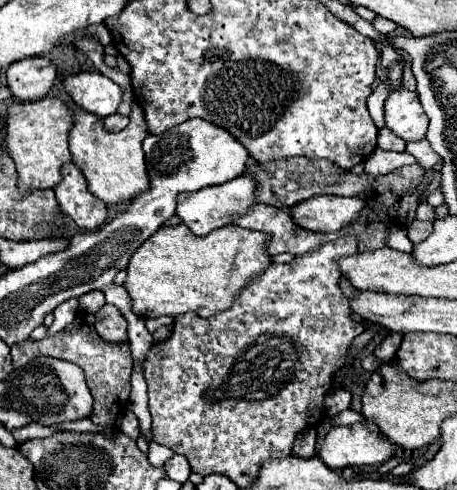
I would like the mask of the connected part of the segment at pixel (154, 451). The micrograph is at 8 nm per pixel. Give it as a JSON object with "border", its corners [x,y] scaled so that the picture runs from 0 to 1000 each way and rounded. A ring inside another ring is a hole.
{"border":[[[328,904],[328,916],[324,916],[324,941],[337,949],[337,953],[350,953],[350,949],[359,949],[363,945],[363,937],[372,937],[381,924],[368,916],[368,912],[359,912],[359,908],[350,908],[350,904]]]}

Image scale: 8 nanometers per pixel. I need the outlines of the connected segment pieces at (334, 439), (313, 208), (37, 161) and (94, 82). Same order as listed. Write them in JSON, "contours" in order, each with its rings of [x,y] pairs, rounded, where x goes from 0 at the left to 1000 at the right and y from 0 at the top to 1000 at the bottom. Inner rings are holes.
{"contours":[[[[810,859],[801,863],[775,863],[761,871],[726,871],[718,888],[705,900],[705,912],[696,916],[696,933],[722,953],[722,957],[753,957],[753,953],[779,953],[779,949],[823,949],[845,941],[862,924],[867,908],[840,892],[827,871]]],[[[705,398],[705,402],[678,402],[643,418],[635,435],[643,455],[656,455],[661,467],[696,476],[731,476],[770,455],[796,418],[801,418],[796,406],[783,402]]],[[[96,198],[70,210],[31,210],[13,239],[13,300],[35,333],[39,386],[48,394],[114,386],[131,365],[131,341],[158,324],[149,304],[153,227],[127,198]]],[[[153,153],[153,182],[144,182],[144,190],[158,198],[158,206],[171,218],[179,218],[184,227],[206,231],[214,239],[249,235],[267,210],[267,198],[271,198],[271,186],[228,153]]]]}

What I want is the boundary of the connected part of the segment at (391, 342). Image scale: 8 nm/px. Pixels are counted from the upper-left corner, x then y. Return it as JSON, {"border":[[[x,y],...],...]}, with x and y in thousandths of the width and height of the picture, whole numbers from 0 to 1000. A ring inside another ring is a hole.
{"border":[[[851,676],[840,694],[821,712],[818,724],[834,739],[845,741],[858,737],[877,702],[880,690],[880,680]]]}

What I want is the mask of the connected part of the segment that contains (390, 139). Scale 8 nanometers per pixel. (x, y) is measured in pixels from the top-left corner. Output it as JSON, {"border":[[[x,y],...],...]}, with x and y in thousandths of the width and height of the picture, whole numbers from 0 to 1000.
{"border":[[[849,259],[827,267],[827,304],[858,304],[858,308],[884,308],[888,288],[871,284],[871,276],[862,276]]]}

